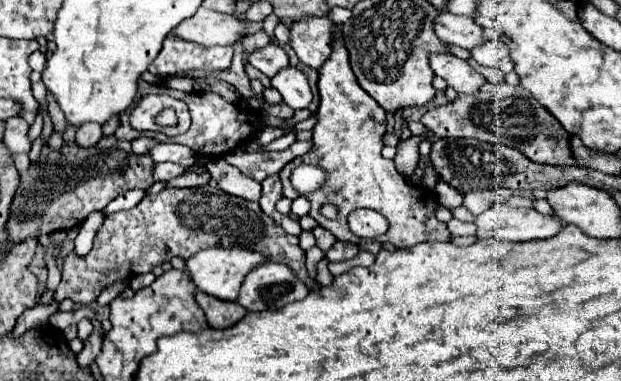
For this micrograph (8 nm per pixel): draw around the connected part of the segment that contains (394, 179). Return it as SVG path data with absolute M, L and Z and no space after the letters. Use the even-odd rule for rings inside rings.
M339 40L339 46L335 46L335 54L331 54L331 58L323 64L323 74L319 74L319 94L321 104L317 110L319 122L313 128L313 148L303 158L289 162L279 172L279 178L283 182L283 194L291 200L301 196L291 186L289 174L301 162L309 162L323 168L331 182L323 184L317 192L309 192L305 196L311 202L309 214L337 240L357 244L357 236L347 226L349 212L361 206L379 206L379 212L389 222L389 230L383 236L379 236L379 242L391 242L397 248L409 248L425 240L449 242L451 232L447 230L447 224L435 218L435 210L439 206L437 196L433 196L431 190L427 192L421 186L411 186L403 182L403 176L395 170L395 162L381 156L381 136L385 134L385 110L375 106L375 102L371 102L371 98L367 98L367 94L359 90L359 84L351 74L343 40ZM323 204L335 204L339 208L335 220L329 220L321 214Z

